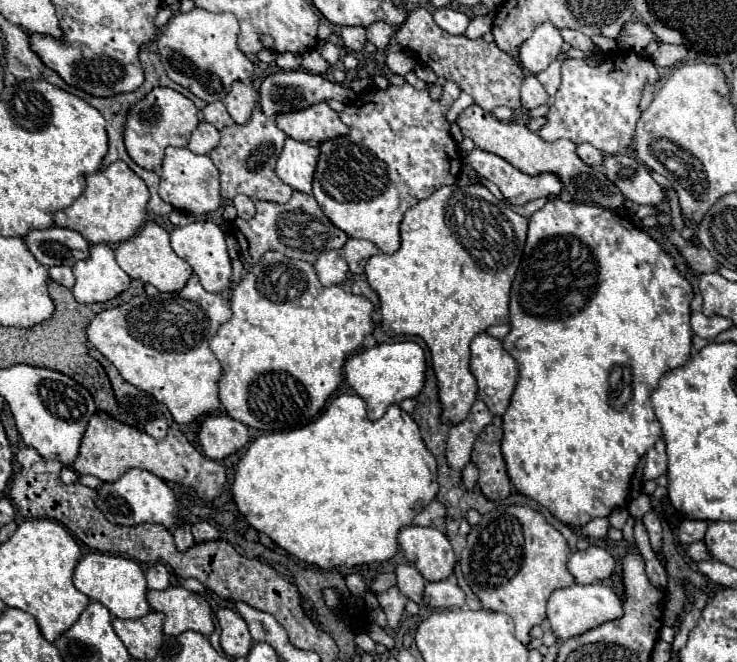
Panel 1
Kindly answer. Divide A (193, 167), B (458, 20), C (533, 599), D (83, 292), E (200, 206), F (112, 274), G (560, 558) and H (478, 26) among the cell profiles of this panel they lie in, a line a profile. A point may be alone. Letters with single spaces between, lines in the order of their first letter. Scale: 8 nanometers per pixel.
A E
B
C G
D F
H

